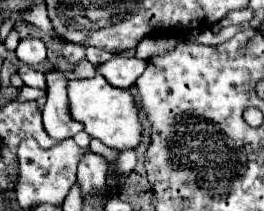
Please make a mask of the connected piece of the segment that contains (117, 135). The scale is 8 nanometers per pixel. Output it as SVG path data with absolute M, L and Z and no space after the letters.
M94 75L92 79L82 81L70 81L68 85L68 97L70 97L70 109L72 117L86 125L86 133L94 139L100 139L104 145L124 151L124 149L136 149L142 139L142 123L138 117L138 107L134 101L134 95L128 89L118 89L106 83L102 75Z

